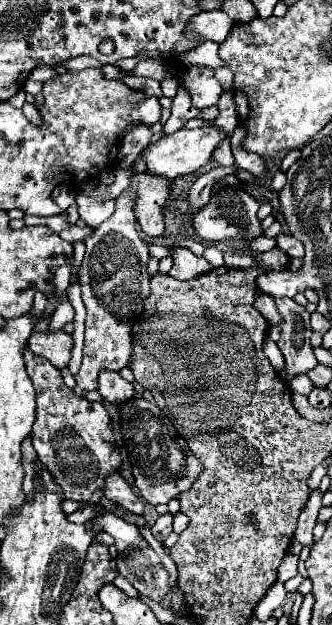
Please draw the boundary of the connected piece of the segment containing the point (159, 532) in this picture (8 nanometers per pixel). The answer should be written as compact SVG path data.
M165 514L165 516L159 516L159 520L155 522L155 526L151 526L151 534L163 544L163 540L173 532L173 516L171 514Z

